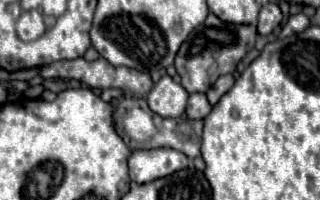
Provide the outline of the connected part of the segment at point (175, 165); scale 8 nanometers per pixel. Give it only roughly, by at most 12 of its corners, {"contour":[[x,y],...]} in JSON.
{"contour":[[176,149],[134,151],[130,179],[148,183],[180,169],[190,159]]}

